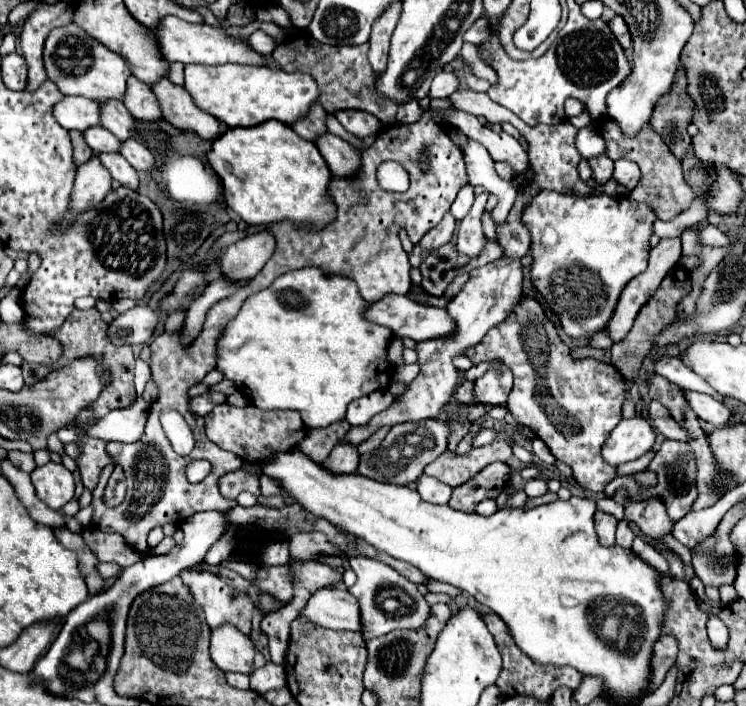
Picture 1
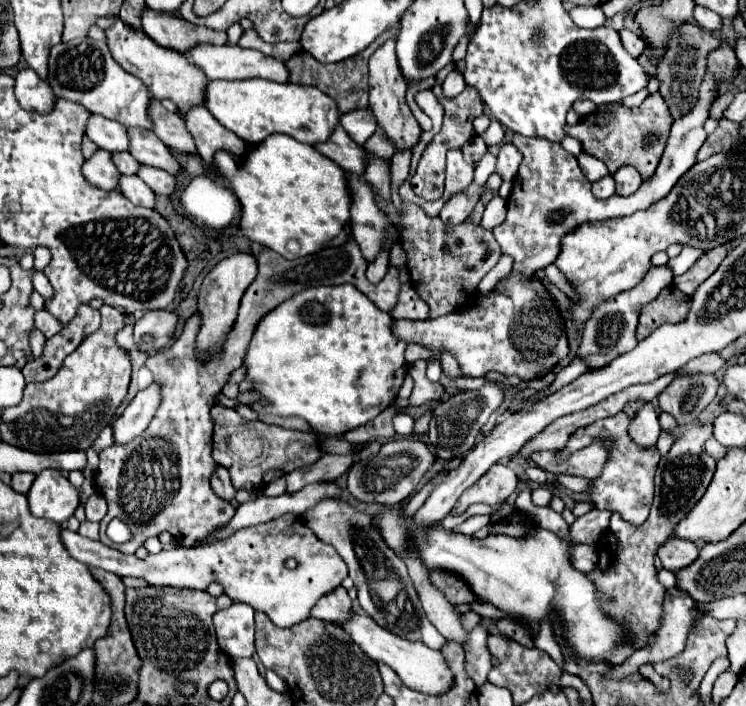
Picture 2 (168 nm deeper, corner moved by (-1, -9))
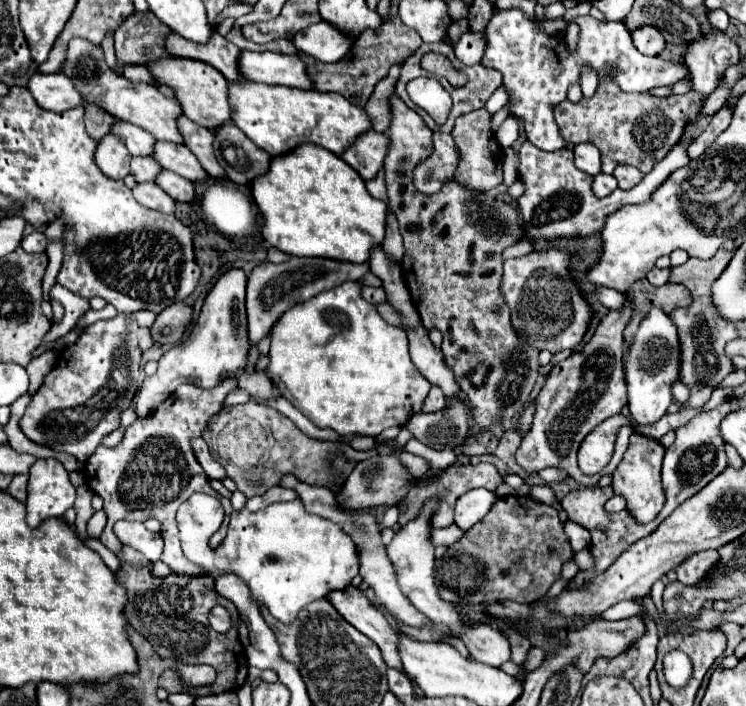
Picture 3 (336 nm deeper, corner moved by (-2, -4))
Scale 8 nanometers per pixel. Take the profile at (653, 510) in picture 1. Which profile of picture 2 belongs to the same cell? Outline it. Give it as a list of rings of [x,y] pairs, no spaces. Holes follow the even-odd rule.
[[[670,537],[660,545],[658,557],[662,561],[662,565],[670,571],[680,571],[682,567],[690,565],[696,557],[698,557],[698,549],[694,547],[692,541],[686,539],[676,539]]]

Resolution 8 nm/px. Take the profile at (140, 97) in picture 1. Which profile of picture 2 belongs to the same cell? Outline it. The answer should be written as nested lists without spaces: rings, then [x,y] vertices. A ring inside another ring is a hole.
[[[150,99],[148,113],[152,119],[152,131],[164,145],[180,153],[196,153],[194,139],[186,131],[186,125],[178,113],[166,111],[158,99]]]

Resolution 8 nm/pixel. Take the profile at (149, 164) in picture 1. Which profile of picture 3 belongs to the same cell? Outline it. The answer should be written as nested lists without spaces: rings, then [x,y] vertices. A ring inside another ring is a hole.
[[[163,170],[155,180],[173,200],[177,202],[193,202],[195,200],[195,184],[185,180],[183,176]]]

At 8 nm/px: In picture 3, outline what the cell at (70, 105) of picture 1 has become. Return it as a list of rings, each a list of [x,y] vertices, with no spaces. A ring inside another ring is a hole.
[[[117,122],[111,128],[111,132],[125,140],[131,156],[151,156],[153,154],[153,146],[157,144],[153,134],[149,134],[147,130],[141,130],[139,126],[133,126],[129,122]]]

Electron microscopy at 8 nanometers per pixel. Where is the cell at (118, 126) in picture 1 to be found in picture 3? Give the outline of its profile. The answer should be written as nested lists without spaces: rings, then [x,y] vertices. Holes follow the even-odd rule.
[[[157,142],[153,158],[165,168],[191,182],[205,182],[207,172],[197,162],[197,156],[187,148],[171,142]]]

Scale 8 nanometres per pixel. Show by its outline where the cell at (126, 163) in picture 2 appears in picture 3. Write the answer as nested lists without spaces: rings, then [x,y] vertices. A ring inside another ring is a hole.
[[[145,156],[145,158],[133,158],[131,160],[131,174],[135,176],[137,182],[155,182],[157,174],[163,172],[163,166],[151,158],[151,156]]]

